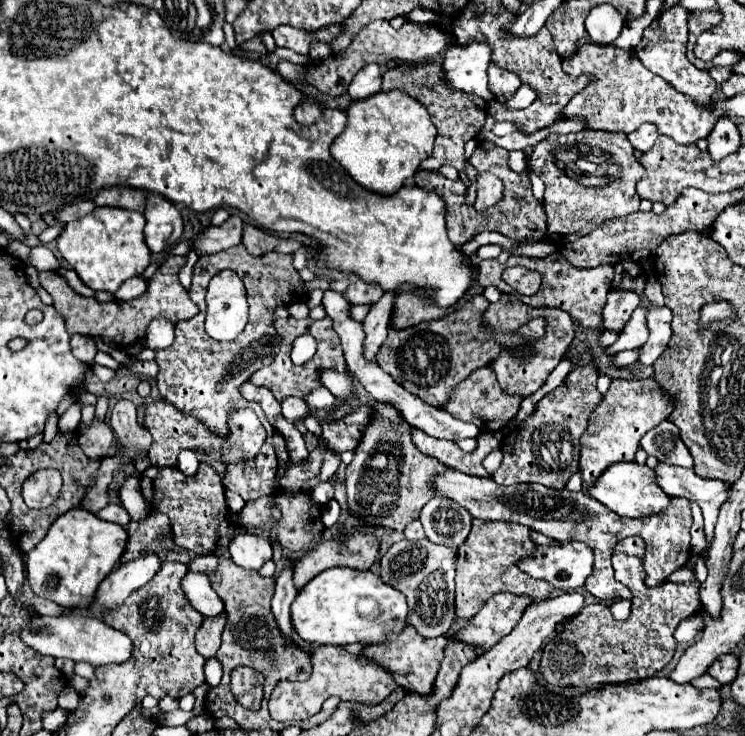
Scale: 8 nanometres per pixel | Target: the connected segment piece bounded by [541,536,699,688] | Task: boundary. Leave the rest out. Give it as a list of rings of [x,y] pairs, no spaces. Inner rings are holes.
[[[639,536],[623,538],[615,550],[613,550],[613,569],[615,579],[631,588],[633,592],[631,616],[625,622],[615,622],[611,618],[611,612],[607,608],[599,606],[585,606],[575,620],[569,620],[565,628],[543,648],[541,658],[541,674],[549,684],[557,686],[599,686],[599,684],[621,684],[621,682],[637,682],[643,678],[655,676],[659,670],[663,670],[675,652],[677,640],[673,638],[675,628],[681,620],[695,614],[699,608],[699,582],[691,580],[687,584],[675,584],[665,582],[659,588],[647,588],[645,586],[645,568],[643,568],[643,556],[645,556],[645,542]]]

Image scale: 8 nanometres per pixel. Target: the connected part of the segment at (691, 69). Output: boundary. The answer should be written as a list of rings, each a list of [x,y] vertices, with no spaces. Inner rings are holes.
[[[673,6],[671,10],[663,12],[659,20],[655,20],[649,28],[645,28],[643,40],[635,48],[635,54],[639,56],[639,60],[643,62],[645,68],[649,68],[651,72],[665,78],[669,84],[673,84],[673,88],[677,92],[687,94],[701,108],[711,108],[713,106],[711,100],[713,100],[713,92],[717,90],[717,82],[707,72],[701,72],[699,68],[695,68],[685,56],[687,54],[687,38],[689,38],[687,16],[689,16],[689,12],[679,6]]]

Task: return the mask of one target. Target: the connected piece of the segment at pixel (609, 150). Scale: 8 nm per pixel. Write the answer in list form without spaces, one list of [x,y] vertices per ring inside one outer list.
[[[587,130],[581,134],[549,134],[535,146],[529,166],[545,182],[547,224],[601,226],[605,220],[639,210],[635,184],[647,170],[633,156],[633,148],[623,132]]]

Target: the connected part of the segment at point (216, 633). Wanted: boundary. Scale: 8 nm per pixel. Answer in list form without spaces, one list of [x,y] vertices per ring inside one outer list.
[[[227,612],[211,618],[211,620],[205,620],[203,622],[203,628],[199,628],[197,632],[197,638],[195,638],[195,644],[197,644],[197,650],[205,656],[205,658],[211,658],[215,656],[215,652],[219,650],[219,644],[221,644],[221,632],[225,628],[225,622],[227,622]]]

